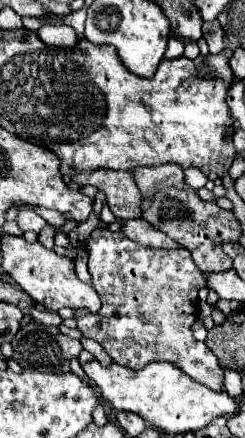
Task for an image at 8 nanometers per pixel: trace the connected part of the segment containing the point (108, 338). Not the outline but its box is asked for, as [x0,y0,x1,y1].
[76,229,224,389]

